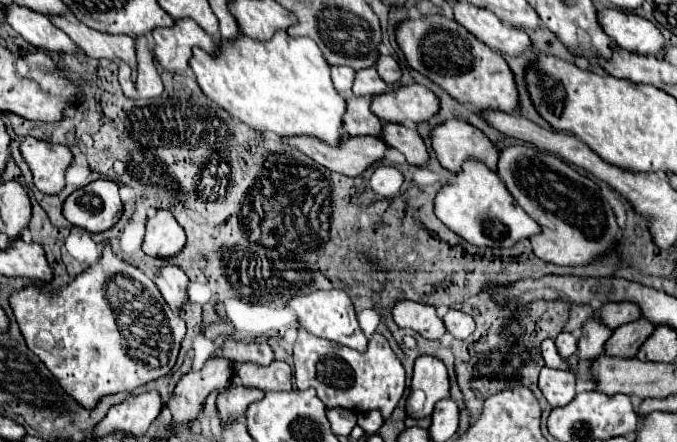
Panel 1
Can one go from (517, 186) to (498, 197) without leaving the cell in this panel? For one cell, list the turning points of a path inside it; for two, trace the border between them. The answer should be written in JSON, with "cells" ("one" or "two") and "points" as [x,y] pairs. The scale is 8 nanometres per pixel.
{"cells":"two","points":[[496,171],[499,179],[505,184],[507,191],[511,193],[513,199],[533,221],[536,221],[541,226],[541,232],[528,239]]}

